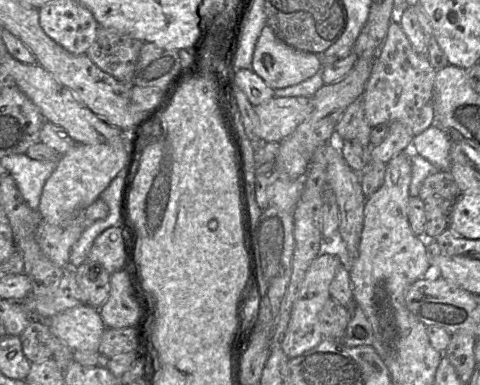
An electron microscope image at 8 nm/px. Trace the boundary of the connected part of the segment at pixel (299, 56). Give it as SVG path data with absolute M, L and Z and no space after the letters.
M267 24L256 42L252 58L252 70L272 89L293 86L316 74L320 61L315 53L294 49L282 42Z

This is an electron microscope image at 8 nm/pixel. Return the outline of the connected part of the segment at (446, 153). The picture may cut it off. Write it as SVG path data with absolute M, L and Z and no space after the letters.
M431 125L422 133L413 136L411 149L439 170L448 170L452 142L445 130L438 125Z

